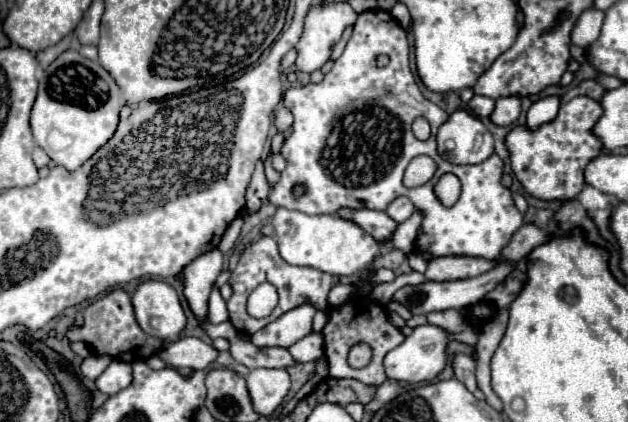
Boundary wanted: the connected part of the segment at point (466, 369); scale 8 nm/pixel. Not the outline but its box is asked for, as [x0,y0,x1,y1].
[451,353,477,391]

